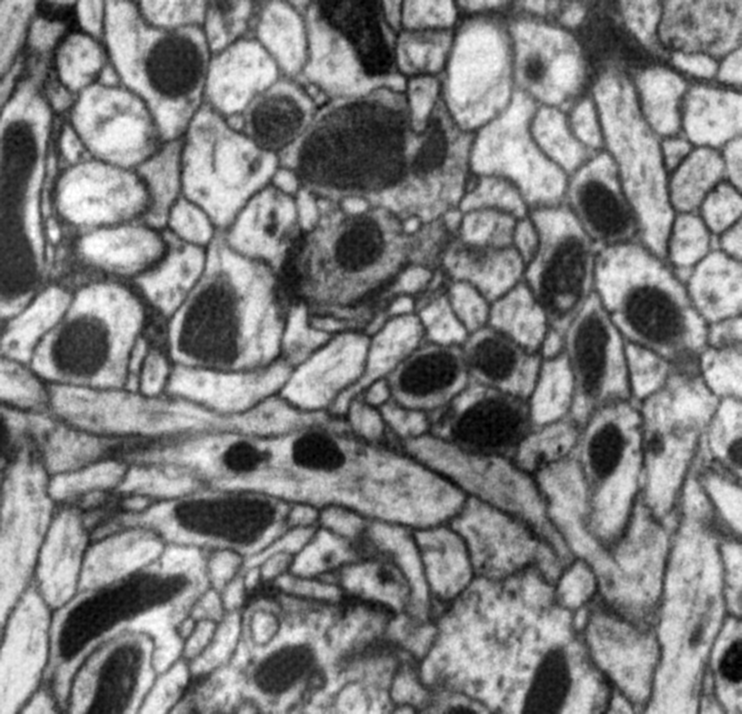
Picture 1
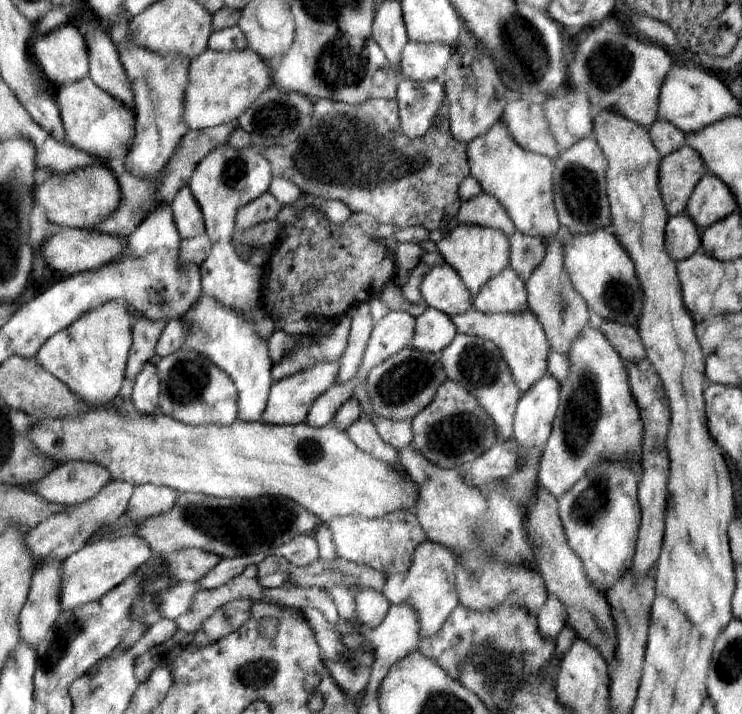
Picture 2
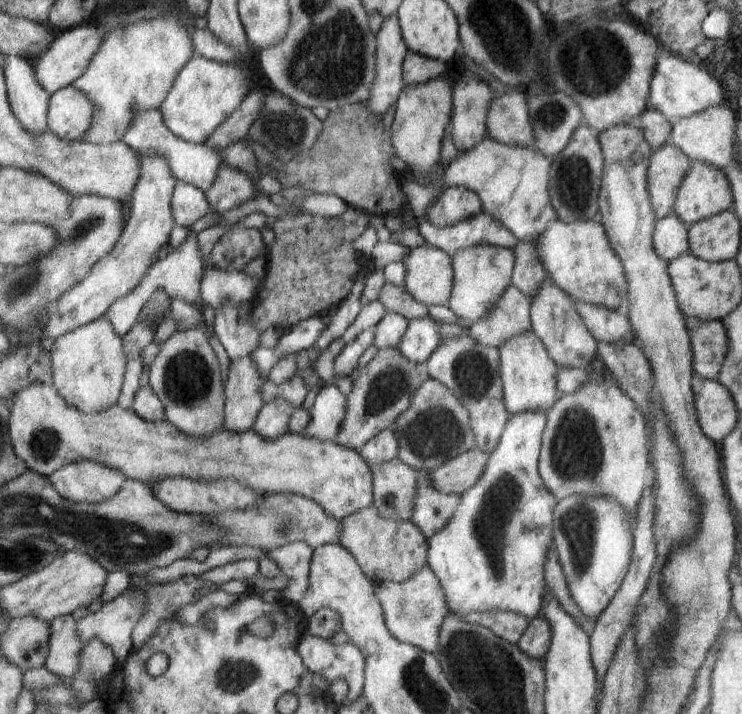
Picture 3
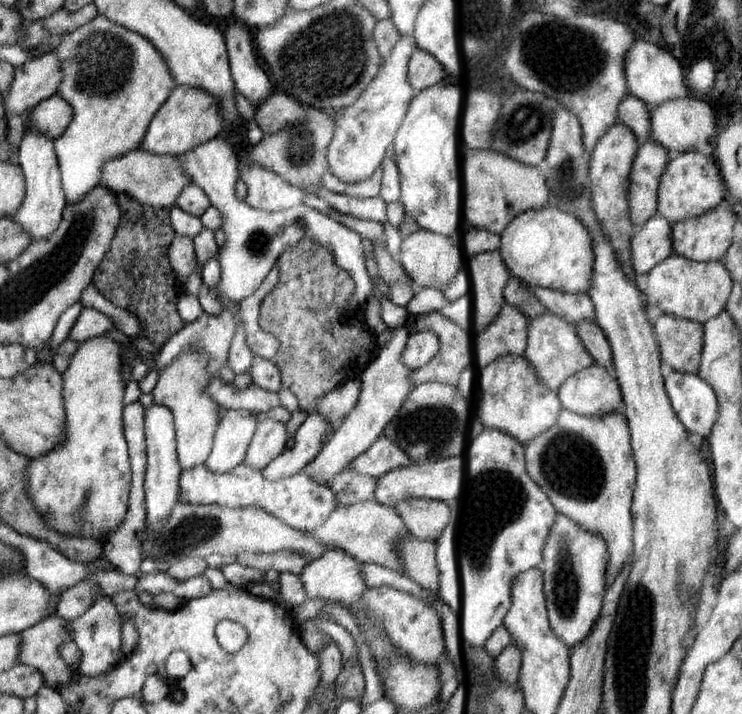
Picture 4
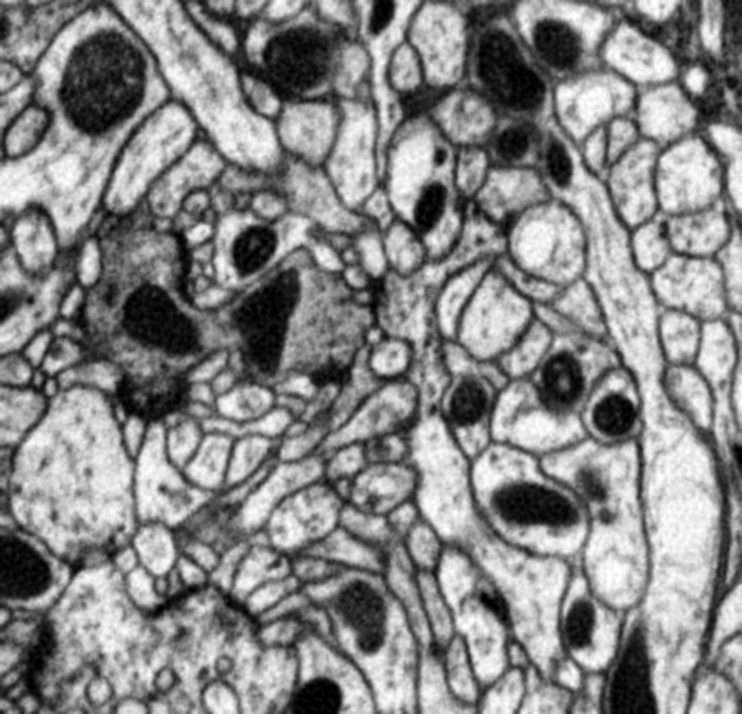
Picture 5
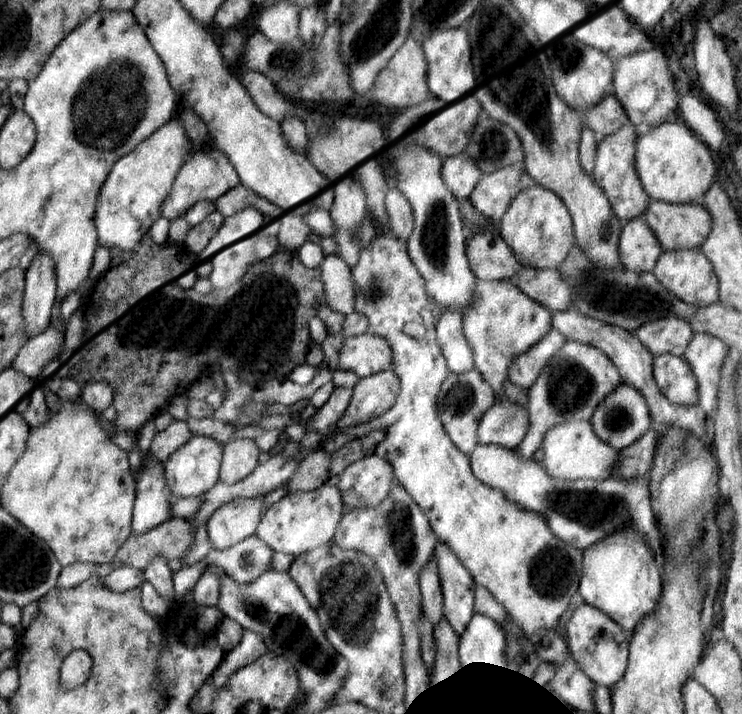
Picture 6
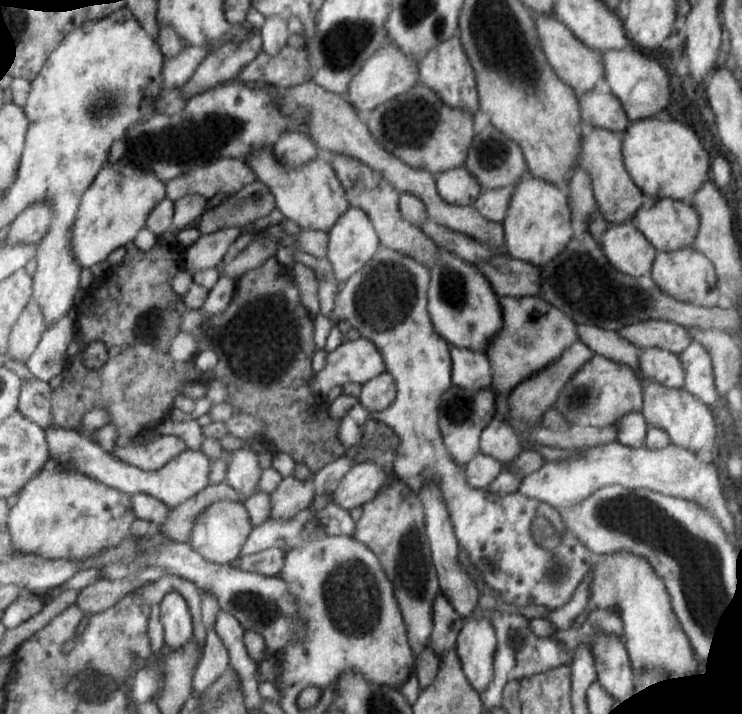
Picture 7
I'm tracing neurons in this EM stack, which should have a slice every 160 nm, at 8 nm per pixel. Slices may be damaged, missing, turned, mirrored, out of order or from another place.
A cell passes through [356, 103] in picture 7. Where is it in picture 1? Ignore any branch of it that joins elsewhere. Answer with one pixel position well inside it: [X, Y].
[419, 52]

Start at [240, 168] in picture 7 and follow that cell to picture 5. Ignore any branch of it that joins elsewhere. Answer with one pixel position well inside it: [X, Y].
[202, 166]

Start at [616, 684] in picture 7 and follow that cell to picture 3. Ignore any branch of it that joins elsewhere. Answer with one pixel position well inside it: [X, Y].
[594, 534]

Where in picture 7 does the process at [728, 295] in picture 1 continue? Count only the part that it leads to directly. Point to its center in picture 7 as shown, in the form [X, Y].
[687, 275]

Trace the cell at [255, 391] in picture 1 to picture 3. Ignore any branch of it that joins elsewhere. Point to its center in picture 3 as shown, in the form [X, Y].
[184, 375]

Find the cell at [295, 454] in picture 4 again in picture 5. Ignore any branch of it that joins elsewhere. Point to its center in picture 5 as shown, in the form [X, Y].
[162, 494]

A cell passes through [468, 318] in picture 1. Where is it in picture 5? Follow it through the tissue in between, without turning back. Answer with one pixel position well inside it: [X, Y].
[405, 252]

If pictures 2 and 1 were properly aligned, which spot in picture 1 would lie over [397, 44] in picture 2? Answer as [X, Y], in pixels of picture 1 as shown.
[397, 44]

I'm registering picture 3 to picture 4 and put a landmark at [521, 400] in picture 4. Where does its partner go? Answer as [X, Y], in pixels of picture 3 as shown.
[535, 400]

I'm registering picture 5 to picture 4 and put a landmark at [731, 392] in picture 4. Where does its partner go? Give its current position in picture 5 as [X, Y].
[736, 392]

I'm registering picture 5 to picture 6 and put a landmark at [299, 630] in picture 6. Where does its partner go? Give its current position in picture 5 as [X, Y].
[301, 633]

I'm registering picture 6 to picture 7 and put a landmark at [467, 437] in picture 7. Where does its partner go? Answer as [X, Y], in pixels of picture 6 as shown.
[462, 431]

